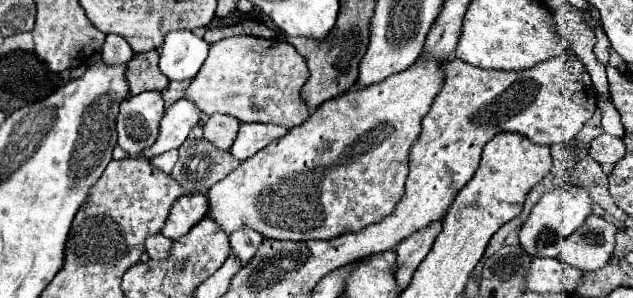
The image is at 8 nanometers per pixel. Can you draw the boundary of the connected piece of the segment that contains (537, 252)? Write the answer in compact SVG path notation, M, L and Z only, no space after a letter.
M561 186L561 188L545 194L535 204L529 218L525 220L525 224L519 230L521 248L533 258L547 258L547 256L557 258L559 254L555 254L555 250L551 250L551 246L555 242L559 242L561 238L567 238L569 234L573 234L585 222L585 218L591 214L591 204L593 202L591 202L589 194L581 186Z

